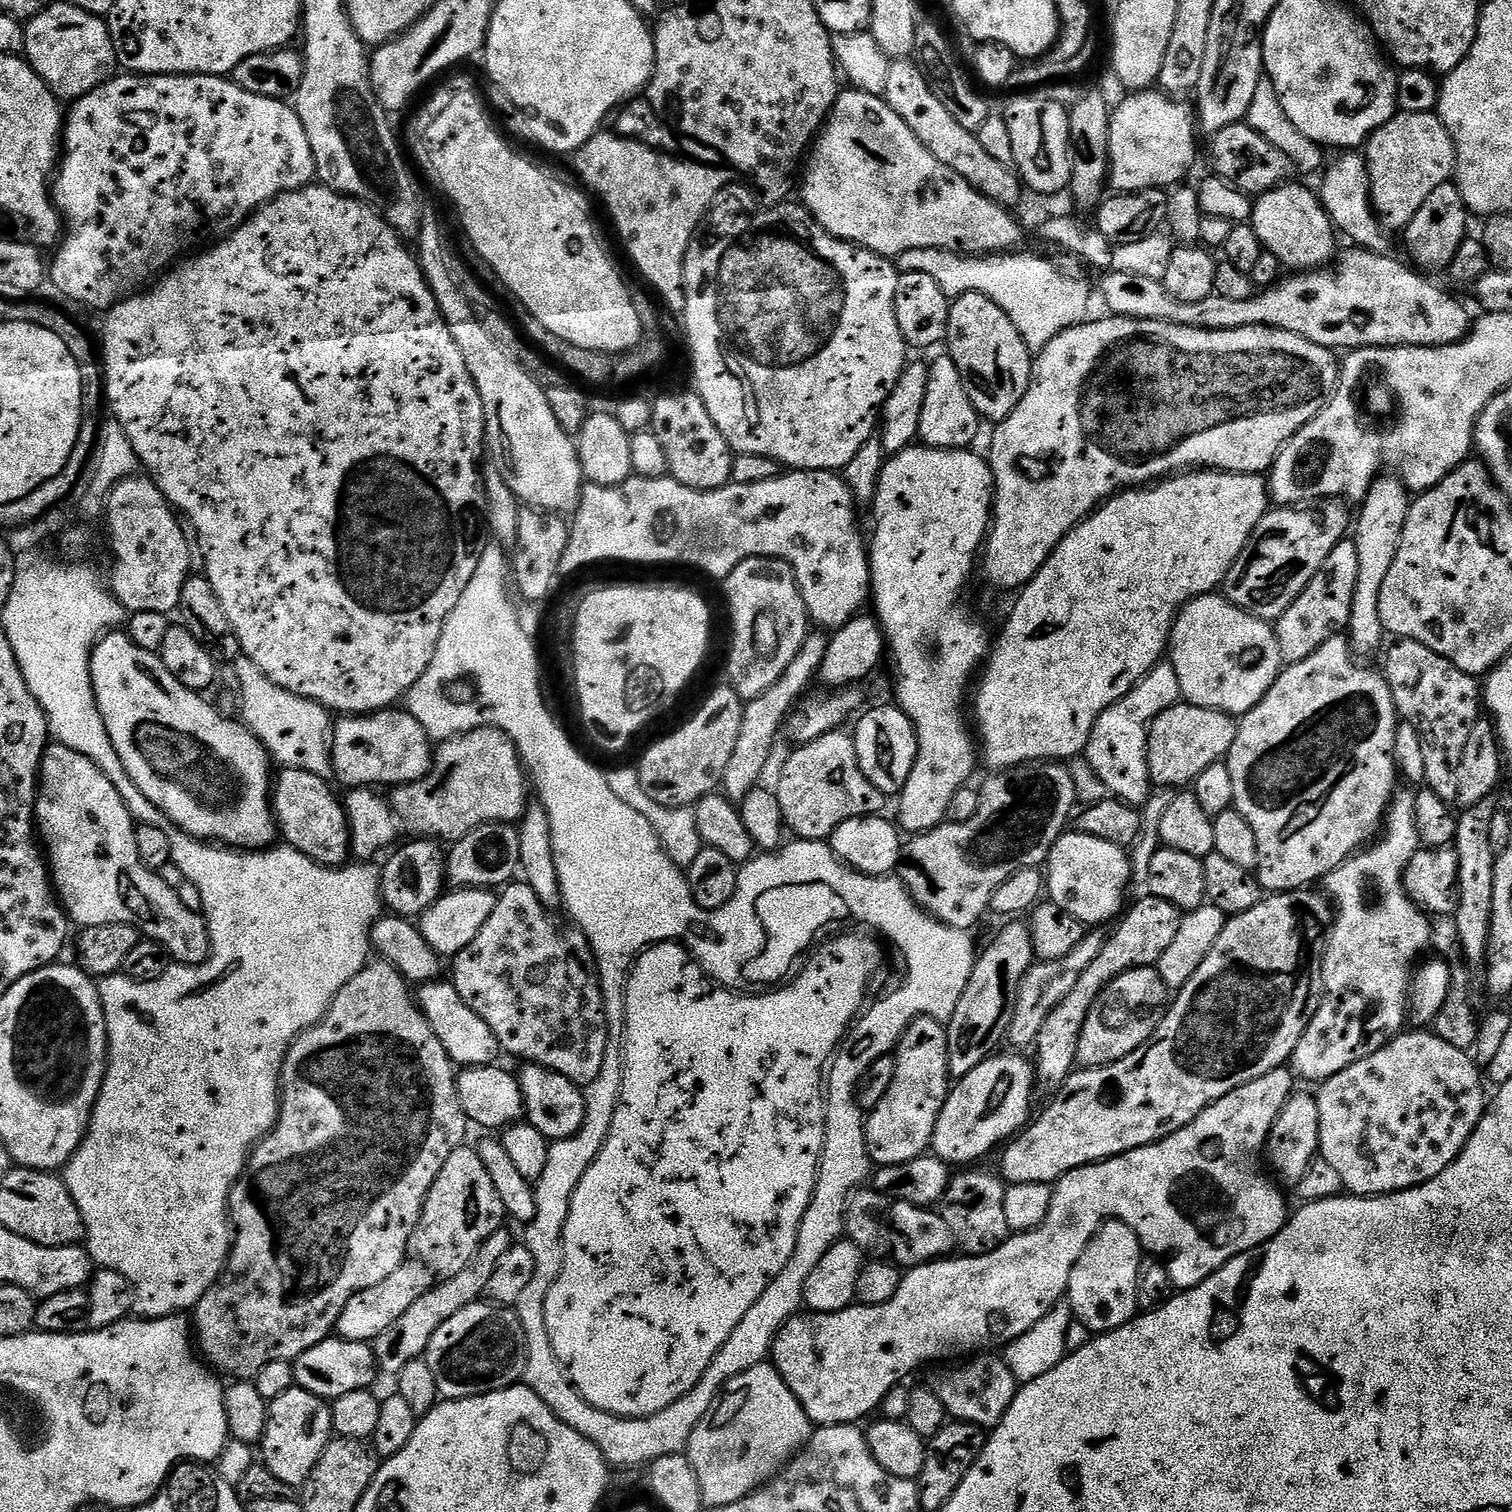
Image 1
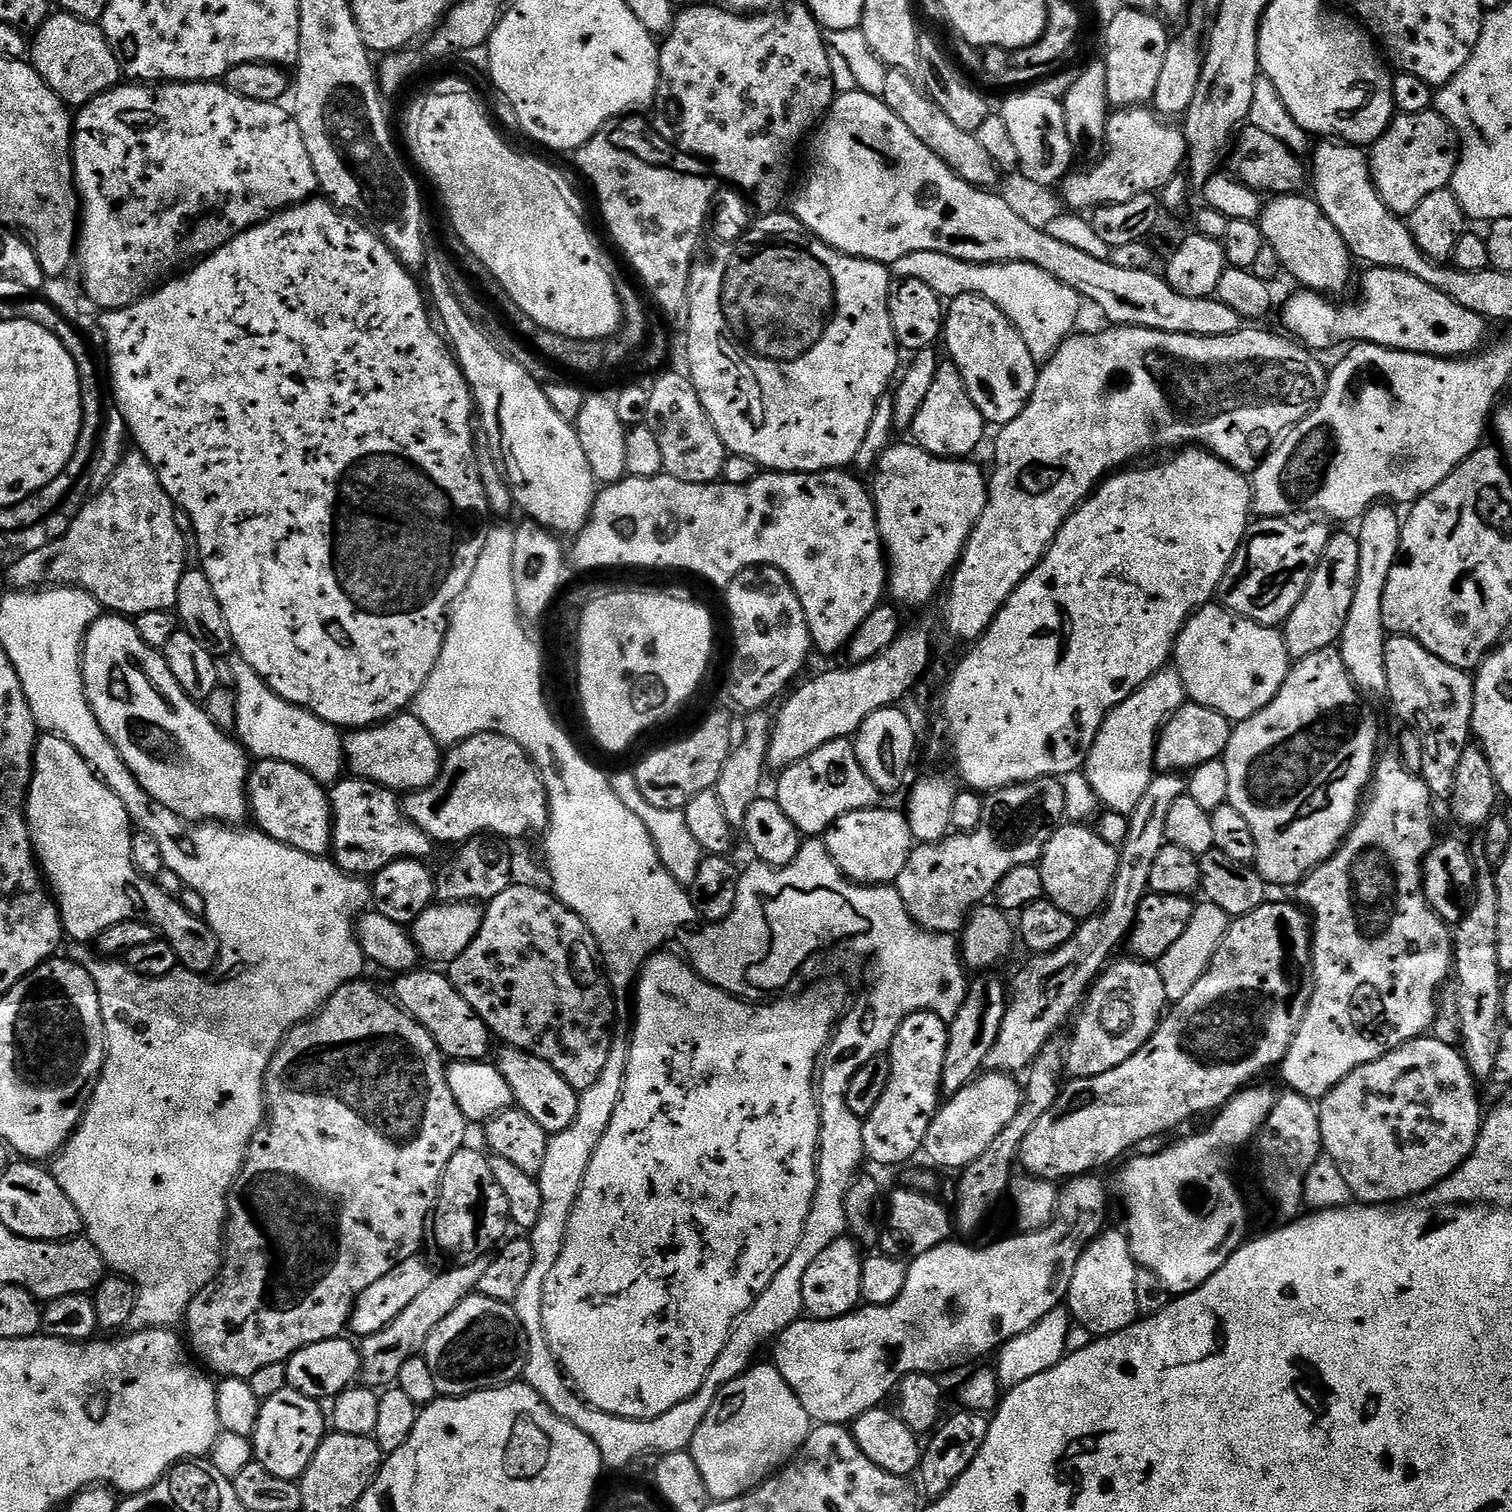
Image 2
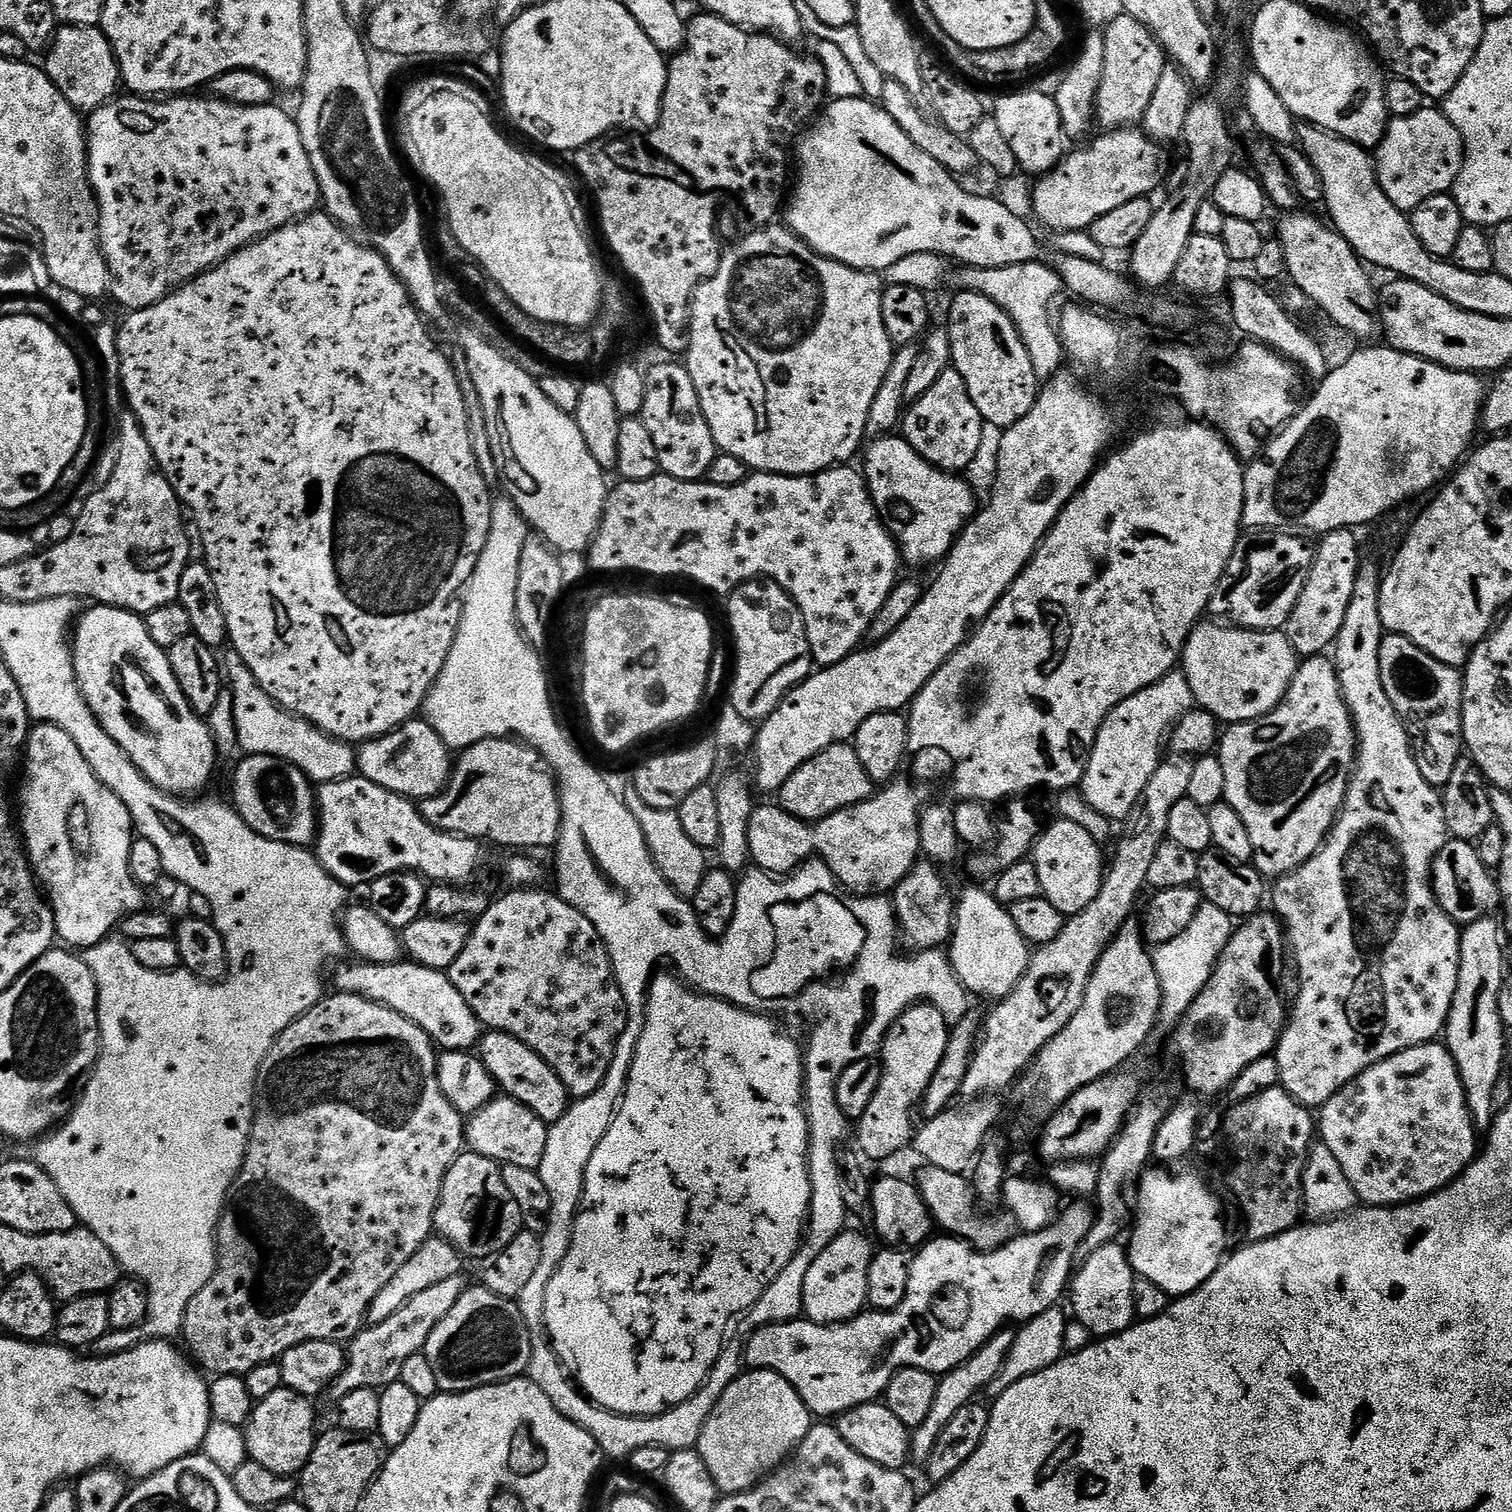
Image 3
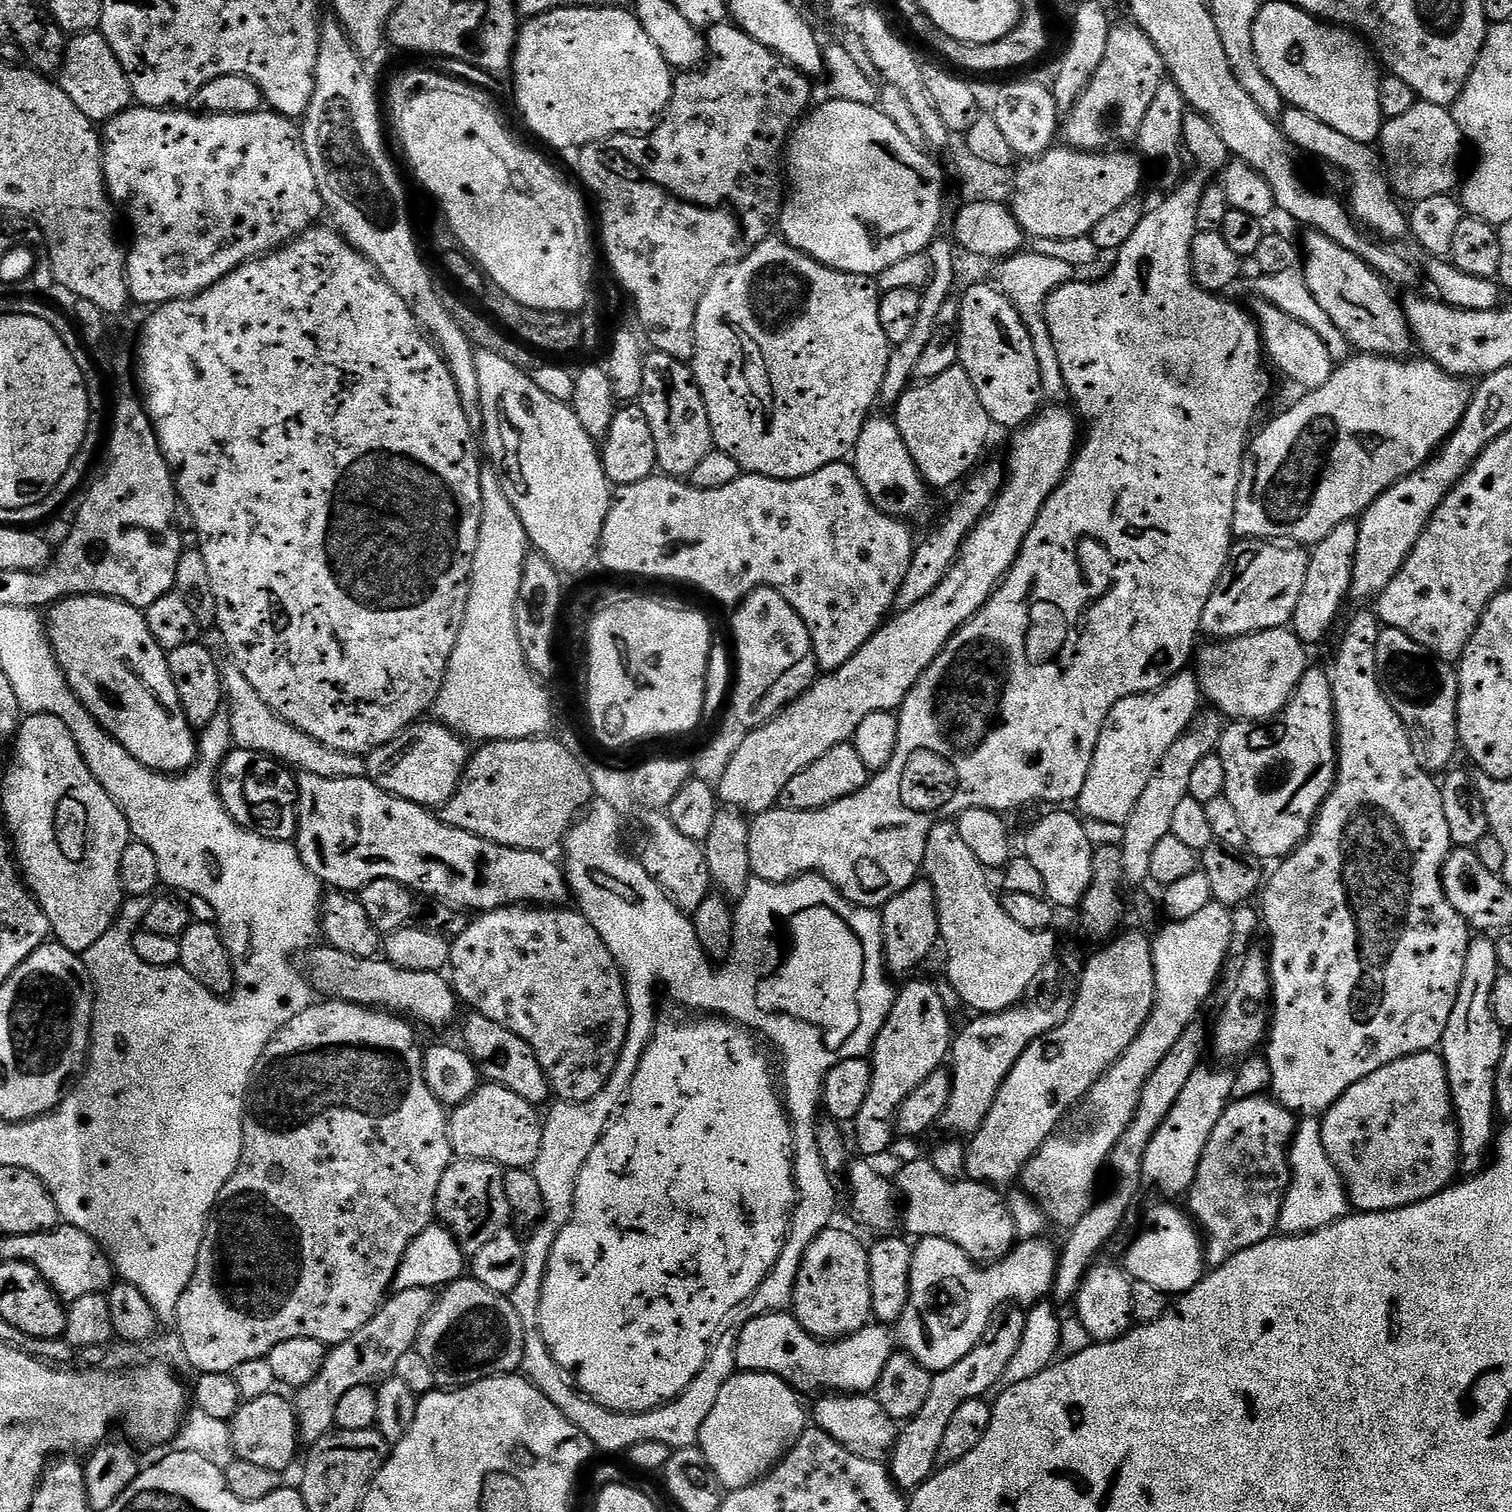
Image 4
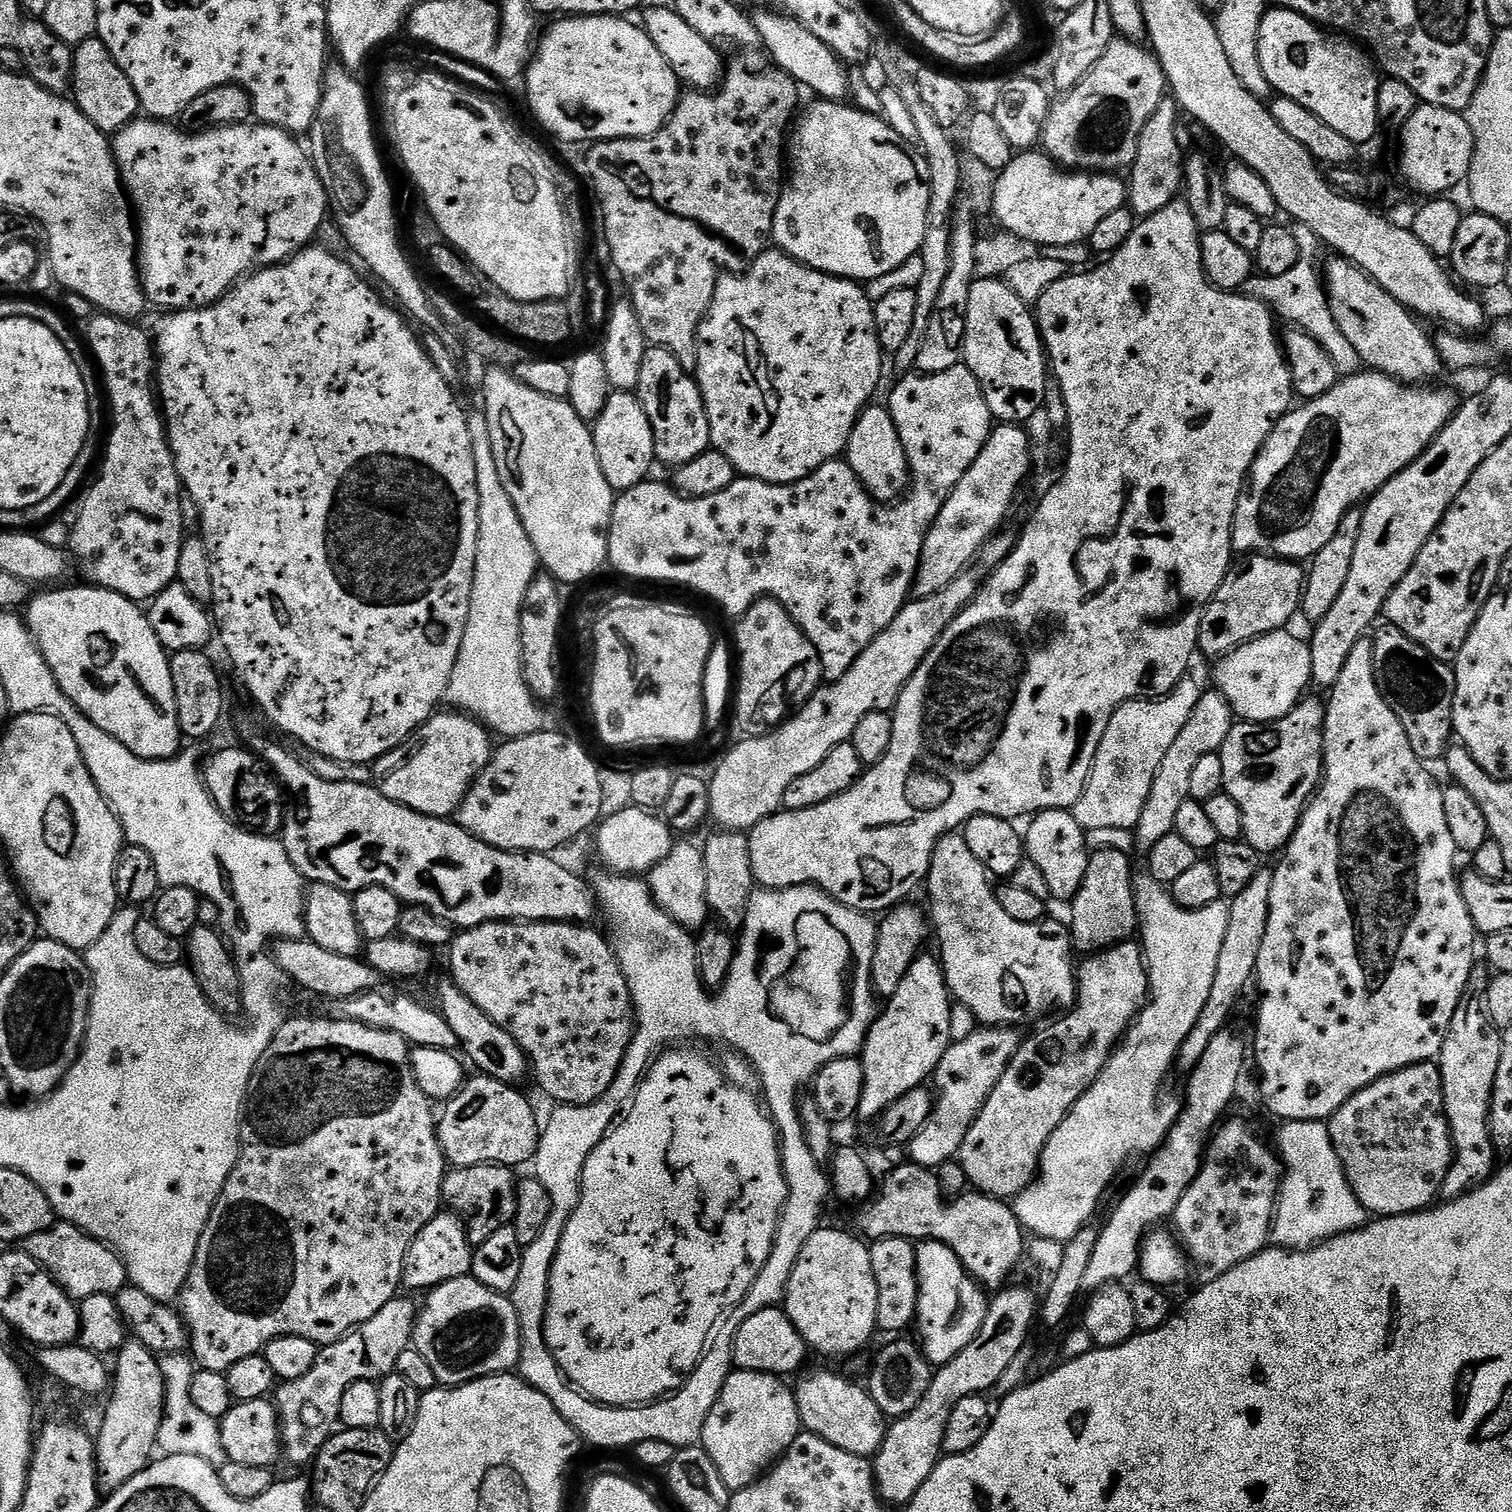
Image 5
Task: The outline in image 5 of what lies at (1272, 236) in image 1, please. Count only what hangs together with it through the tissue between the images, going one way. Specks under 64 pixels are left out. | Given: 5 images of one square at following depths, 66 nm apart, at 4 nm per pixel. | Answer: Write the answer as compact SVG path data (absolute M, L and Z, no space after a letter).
M1332 258L1323 265L1324 283L1334 322L1358 350L1361 361L1371 371L1392 376L1402 384L1432 382L1442 372L1440 355L1433 337L1424 333L1419 319L1378 286L1356 264L1343 258Z

